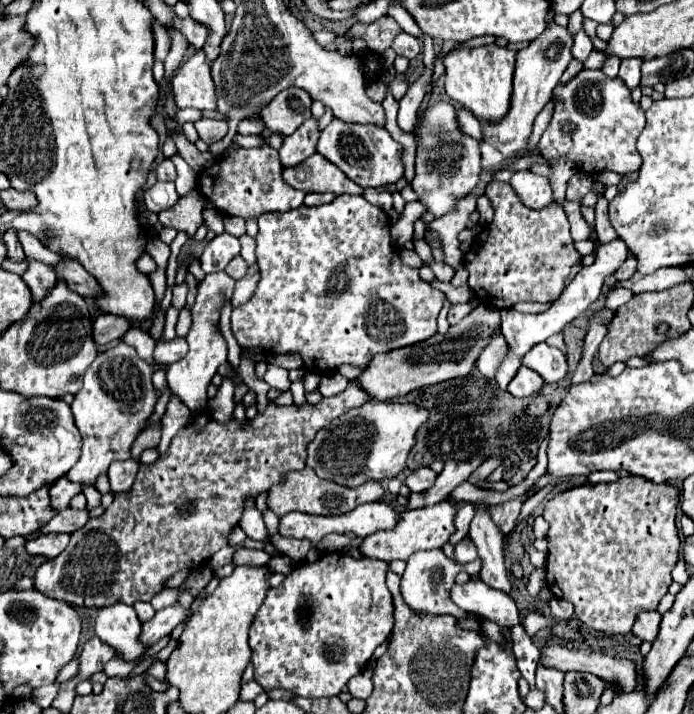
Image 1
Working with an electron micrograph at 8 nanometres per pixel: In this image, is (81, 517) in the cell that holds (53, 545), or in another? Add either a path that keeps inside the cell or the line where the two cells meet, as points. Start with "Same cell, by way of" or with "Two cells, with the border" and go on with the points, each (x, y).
Two cells, with the border (27, 542), (34, 541), (35, 539), (42, 537), (43, 535), (48, 535), (49, 533), (71, 534)

